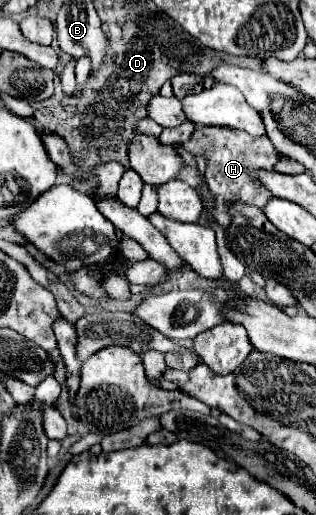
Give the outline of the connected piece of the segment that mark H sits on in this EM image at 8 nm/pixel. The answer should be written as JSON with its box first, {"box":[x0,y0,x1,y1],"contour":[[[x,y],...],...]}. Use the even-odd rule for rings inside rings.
{"box":[183,128,279,230],"contour":[[[197,128],[191,134],[191,138],[187,140],[187,144],[183,144],[183,148],[187,152],[191,152],[193,156],[205,156],[205,160],[207,160],[205,180],[207,180],[209,192],[215,198],[213,212],[207,214],[203,210],[197,224],[209,226],[211,222],[215,222],[223,230],[227,230],[231,226],[229,210],[233,208],[235,202],[257,206],[259,210],[263,210],[265,204],[273,198],[271,192],[257,180],[259,170],[271,172],[275,162],[279,160],[279,154],[275,152],[269,138],[265,138],[265,136],[263,138],[253,138],[247,132],[235,130],[235,128]]]}

